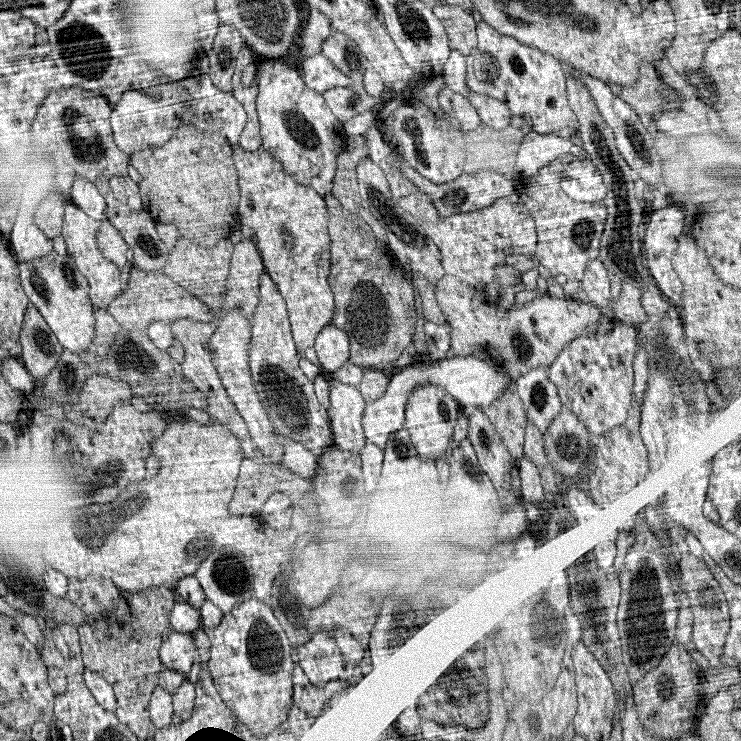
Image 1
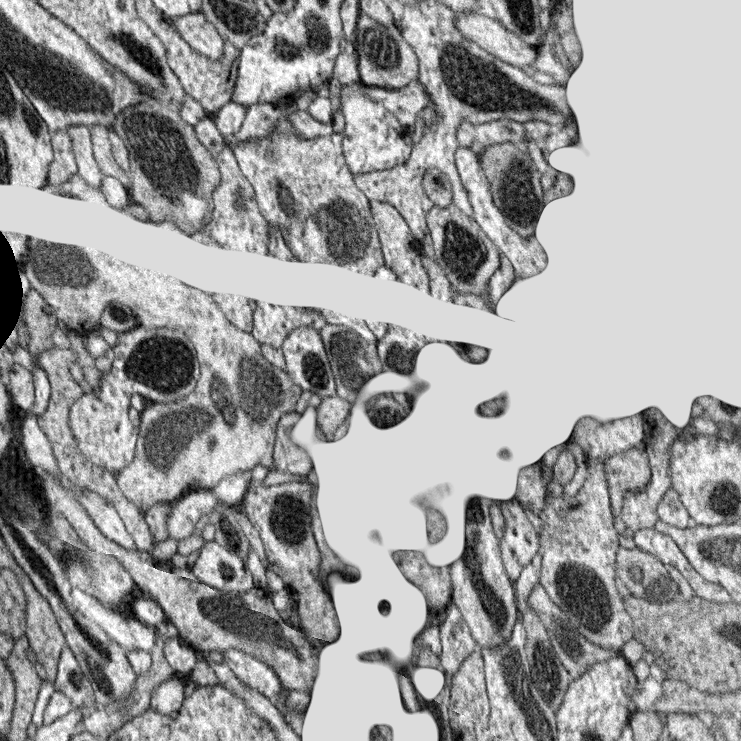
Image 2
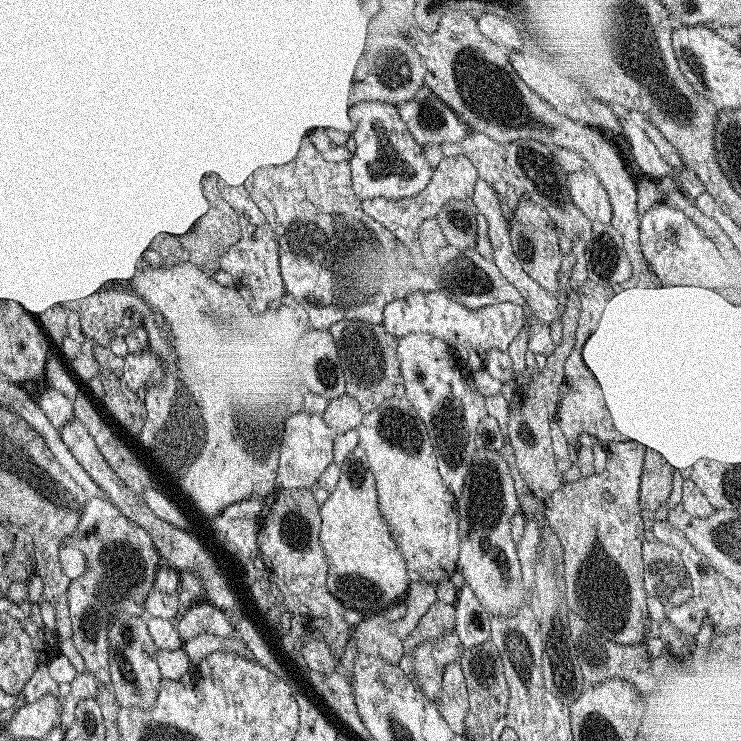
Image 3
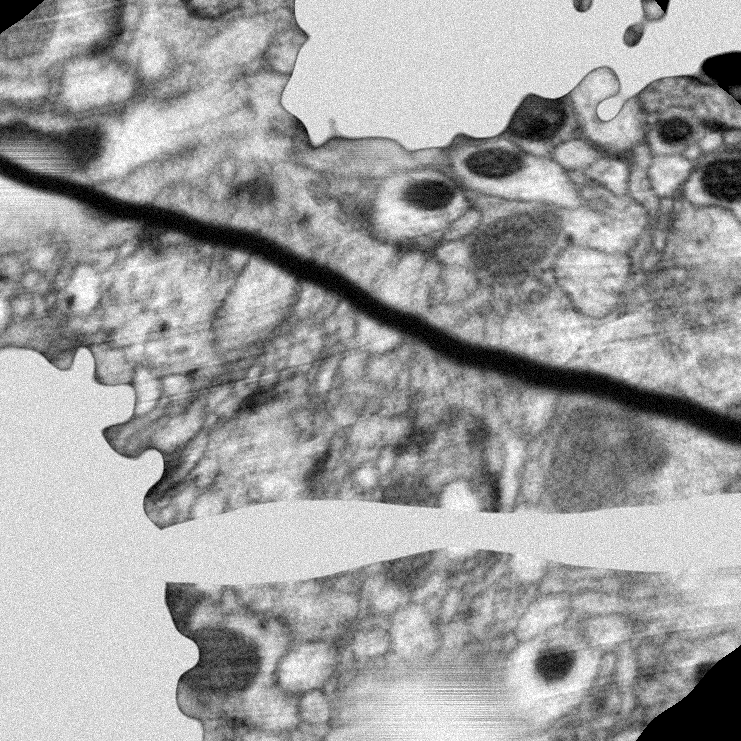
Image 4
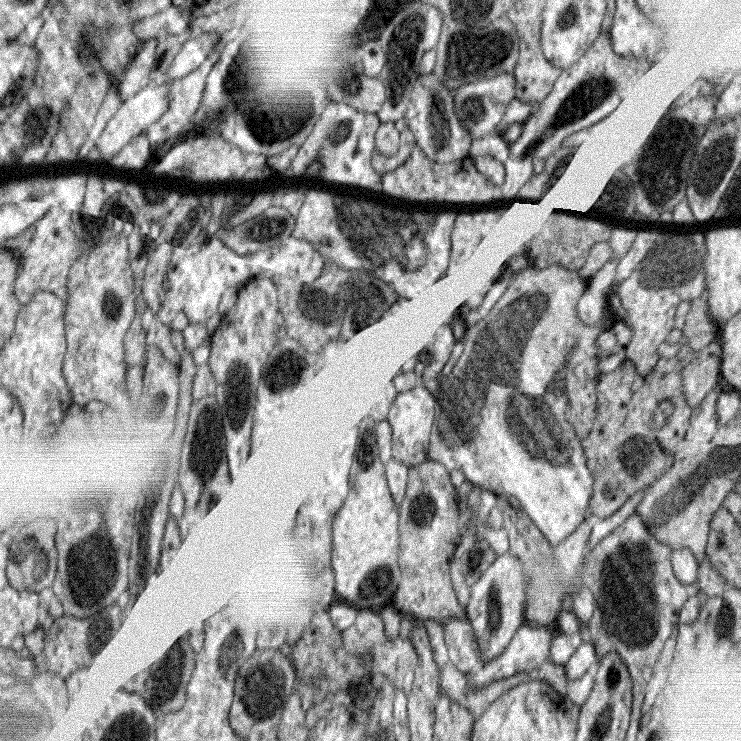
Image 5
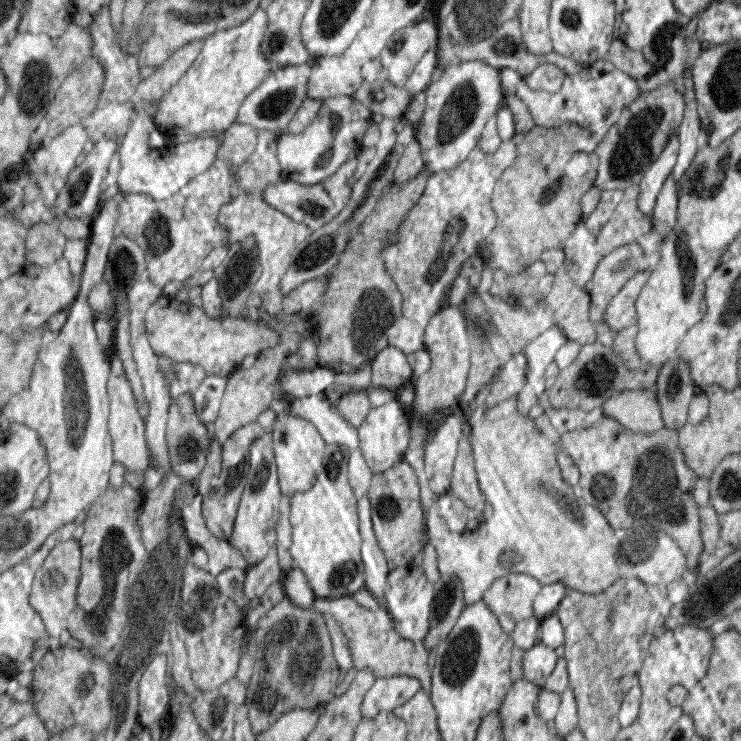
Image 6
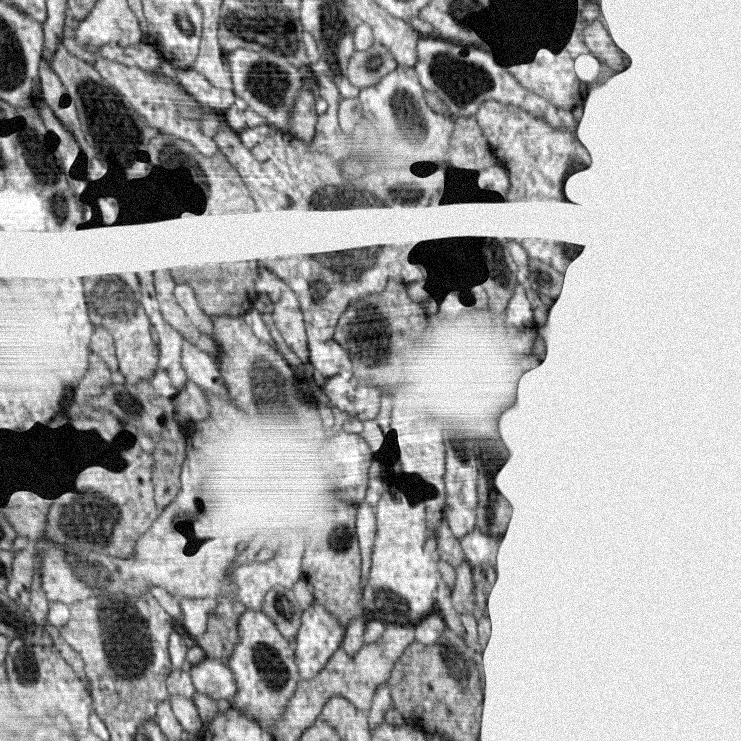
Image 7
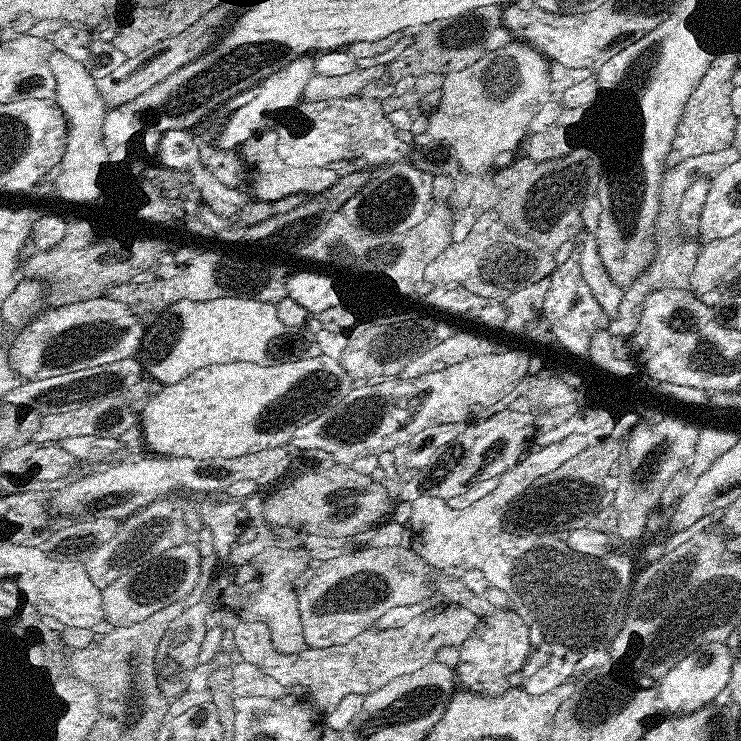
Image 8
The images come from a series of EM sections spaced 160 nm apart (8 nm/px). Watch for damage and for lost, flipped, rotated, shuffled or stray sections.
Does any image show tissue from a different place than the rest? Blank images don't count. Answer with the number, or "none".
4

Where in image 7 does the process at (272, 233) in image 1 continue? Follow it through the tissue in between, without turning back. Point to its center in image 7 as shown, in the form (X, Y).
(332, 258)

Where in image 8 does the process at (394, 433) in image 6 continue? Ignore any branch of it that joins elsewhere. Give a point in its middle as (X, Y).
(316, 291)

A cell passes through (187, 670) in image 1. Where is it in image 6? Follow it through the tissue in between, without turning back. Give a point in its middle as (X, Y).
(538, 663)

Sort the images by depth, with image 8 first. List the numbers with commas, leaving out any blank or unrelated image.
8, 2, 3, 5, 7, 6, 1

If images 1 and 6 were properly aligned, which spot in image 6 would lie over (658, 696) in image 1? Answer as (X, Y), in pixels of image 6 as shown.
(80, 698)

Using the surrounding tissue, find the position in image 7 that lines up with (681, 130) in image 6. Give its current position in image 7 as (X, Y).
(59, 113)

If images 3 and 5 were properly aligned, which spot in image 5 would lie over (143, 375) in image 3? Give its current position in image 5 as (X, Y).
(608, 361)

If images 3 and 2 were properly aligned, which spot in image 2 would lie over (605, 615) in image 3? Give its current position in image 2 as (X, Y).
(595, 619)

